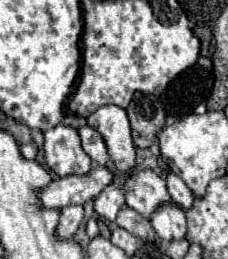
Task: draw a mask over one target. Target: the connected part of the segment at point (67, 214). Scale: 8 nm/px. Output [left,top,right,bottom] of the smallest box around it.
[57,205,85,239]

